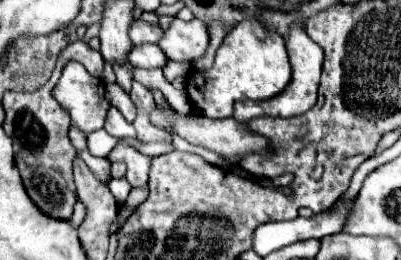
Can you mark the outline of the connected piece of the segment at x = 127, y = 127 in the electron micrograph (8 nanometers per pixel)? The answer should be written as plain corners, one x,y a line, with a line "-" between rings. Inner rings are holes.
109,108
107,112
107,120
105,120
105,130
115,136
115,138
135,138
137,132
135,128
121,116
121,112
117,108

